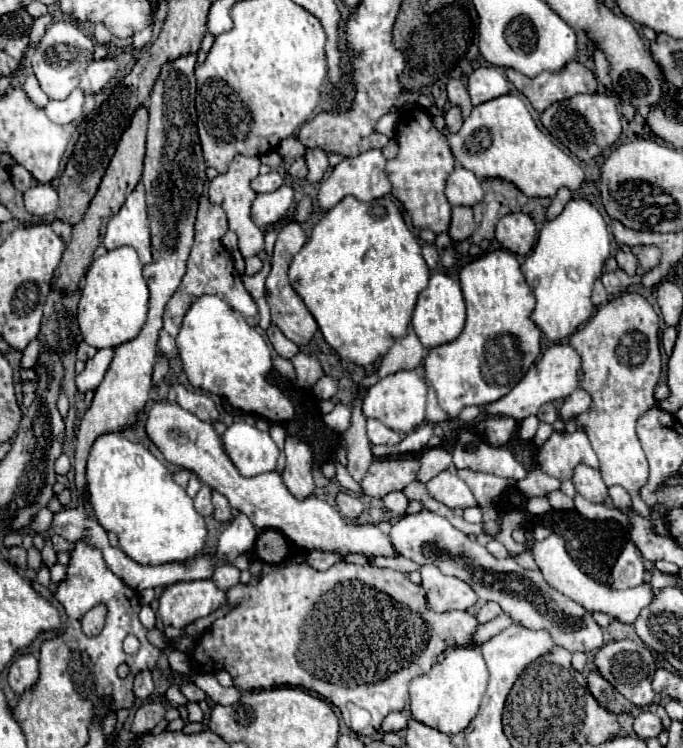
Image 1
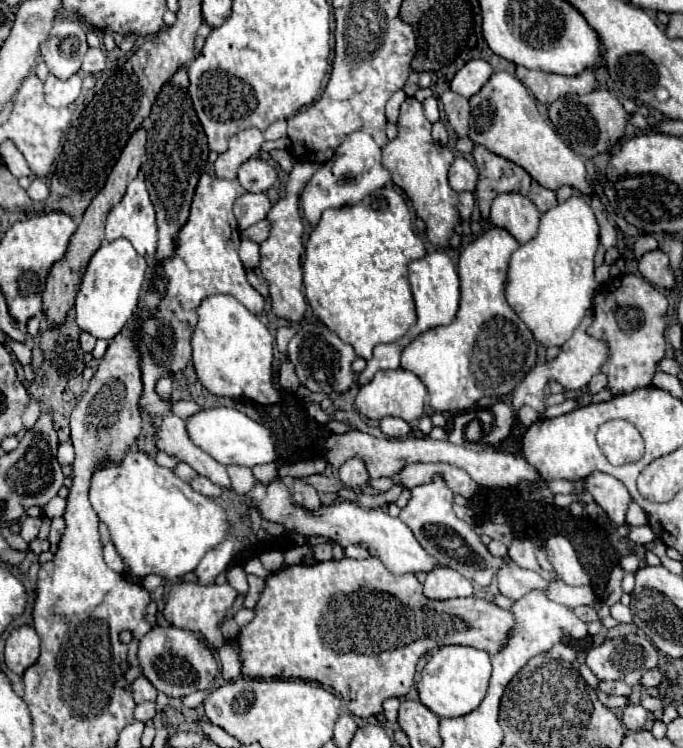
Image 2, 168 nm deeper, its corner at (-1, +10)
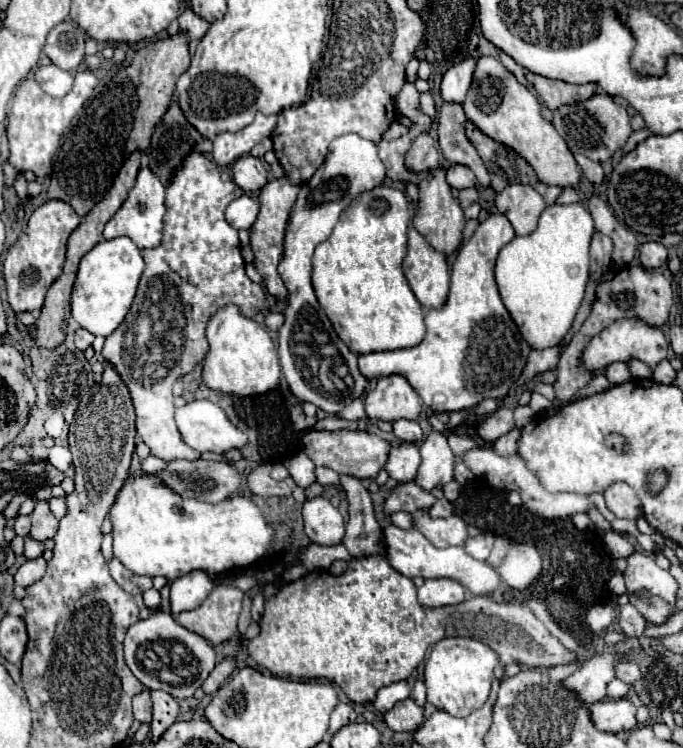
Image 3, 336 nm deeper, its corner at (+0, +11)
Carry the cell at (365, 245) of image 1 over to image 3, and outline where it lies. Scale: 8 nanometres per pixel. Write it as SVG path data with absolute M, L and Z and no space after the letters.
M380 185L372 191L358 195L340 215L332 235L322 241L312 257L312 287L316 299L338 337L348 345L356 355L374 353L374 351L394 351L402 347L414 347L424 339L424 311L418 299L414 297L404 271L402 261L408 253L408 223L410 209L408 199L402 191Z

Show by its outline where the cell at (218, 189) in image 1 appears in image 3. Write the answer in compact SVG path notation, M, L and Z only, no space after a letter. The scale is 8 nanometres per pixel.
M258 113L254 123L248 125L246 129L238 131L238 133L220 133L214 139L214 161L220 167L228 167L232 165L236 159L248 155L252 151L252 147L256 143L260 143L264 137L272 135L274 127L276 127L276 115L262 115Z

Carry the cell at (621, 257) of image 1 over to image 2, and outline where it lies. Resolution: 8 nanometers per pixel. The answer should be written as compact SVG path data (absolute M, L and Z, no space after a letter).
M643 235L636 240L632 252L636 260L639 260L643 254L658 248L658 240L652 235Z

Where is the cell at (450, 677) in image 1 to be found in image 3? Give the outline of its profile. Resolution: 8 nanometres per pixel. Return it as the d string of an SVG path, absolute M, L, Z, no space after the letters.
M446 637L438 641L426 661L424 681L428 689L426 701L452 717L466 717L482 707L492 685L492 671L498 665L496 653L482 641L468 637Z

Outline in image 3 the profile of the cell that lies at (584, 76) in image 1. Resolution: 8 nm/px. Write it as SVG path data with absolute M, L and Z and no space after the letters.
M526 71L526 79L534 85L536 93L540 95L540 99L546 103L548 109L558 109L560 105L572 105L576 101L586 101L596 93L596 85L594 83L584 83L584 85L570 85L566 81L556 81L556 79L548 79L536 73Z

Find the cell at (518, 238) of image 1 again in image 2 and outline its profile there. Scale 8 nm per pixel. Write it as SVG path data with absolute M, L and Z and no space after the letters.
M499 194L491 206L491 222L505 228L519 244L535 238L541 212L523 194Z

